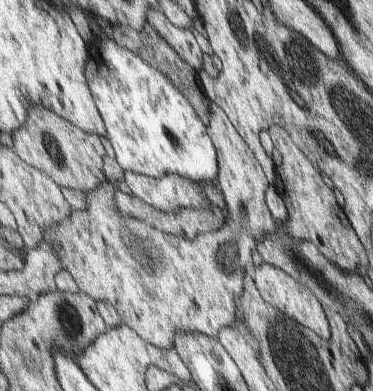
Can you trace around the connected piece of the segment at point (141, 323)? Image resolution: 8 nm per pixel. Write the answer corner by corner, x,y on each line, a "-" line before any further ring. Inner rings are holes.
216,105
208,106
206,133
213,141
217,158
216,185
225,199
224,219
220,229
199,234
193,240
174,236
150,225
147,221
123,214
117,206
118,185
105,183
91,193
88,207
82,211
70,211
63,222
46,227
42,231
44,241
56,257
61,259
62,269
71,275
78,291
95,302
110,304
118,313
122,324
133,329
142,339
159,348
172,347
174,332
200,332
216,338
222,328
228,328
239,320
238,304
242,297
242,271
234,269
224,273
218,267
218,257
246,256
256,249
256,243
264,234
273,234
279,223
271,216
264,194
268,183
266,176
255,160
254,154
244,140
236,133
226,114

